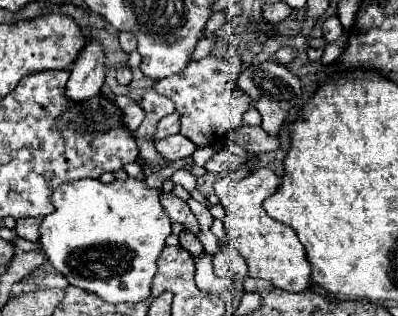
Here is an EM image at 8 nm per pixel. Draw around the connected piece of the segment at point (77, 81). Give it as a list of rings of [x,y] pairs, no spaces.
[[[92,41],[70,69],[70,79],[64,89],[66,99],[70,103],[82,103],[98,95],[100,87],[104,85],[104,71],[102,47]]]

